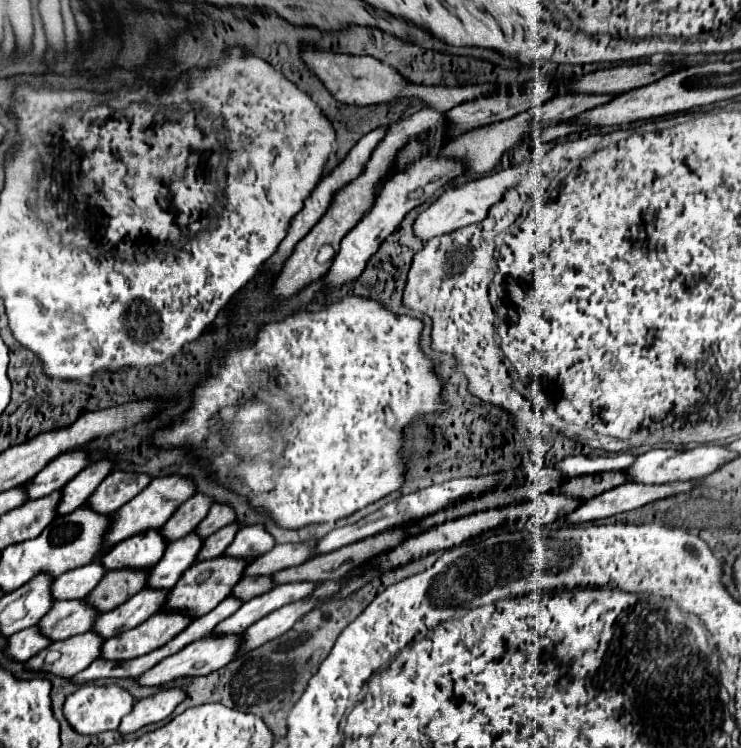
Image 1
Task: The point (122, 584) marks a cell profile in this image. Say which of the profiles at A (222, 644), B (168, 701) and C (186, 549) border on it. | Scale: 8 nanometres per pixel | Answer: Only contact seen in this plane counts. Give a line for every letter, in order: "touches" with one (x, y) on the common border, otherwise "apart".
A: apart
B: apart
C: touches (146, 578)

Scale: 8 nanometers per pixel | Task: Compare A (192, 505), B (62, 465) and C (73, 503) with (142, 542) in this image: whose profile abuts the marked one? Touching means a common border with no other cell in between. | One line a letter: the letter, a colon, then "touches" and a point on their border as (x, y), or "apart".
A: touches (163, 535)
B: apart
C: apart

